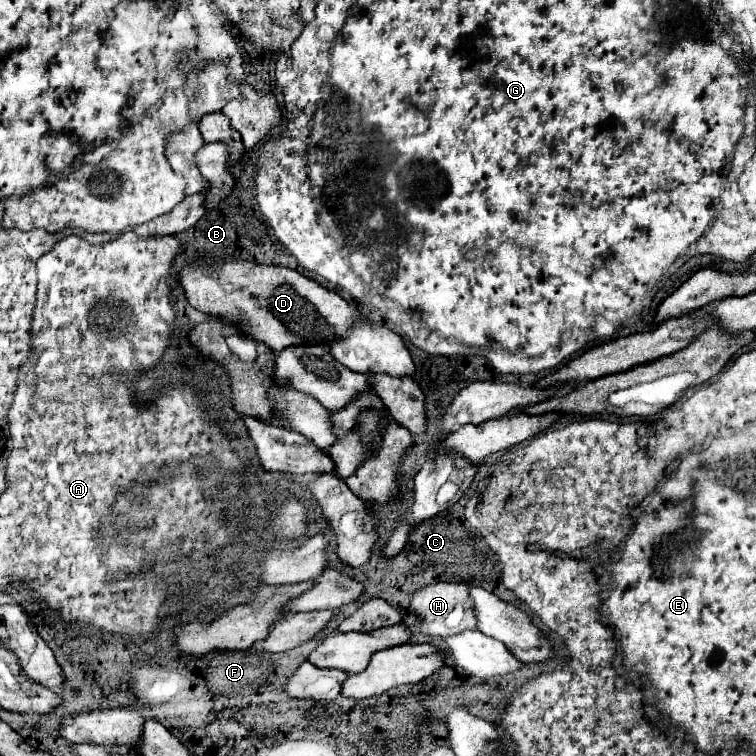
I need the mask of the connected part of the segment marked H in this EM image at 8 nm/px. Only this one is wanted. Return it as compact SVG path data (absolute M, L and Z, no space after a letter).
M435 582L435 584L415 588L411 592L411 602L407 606L407 612L413 612L417 616L417 632L423 636L435 638L435 636L459 634L463 630L475 630L473 604L467 594L467 584Z

